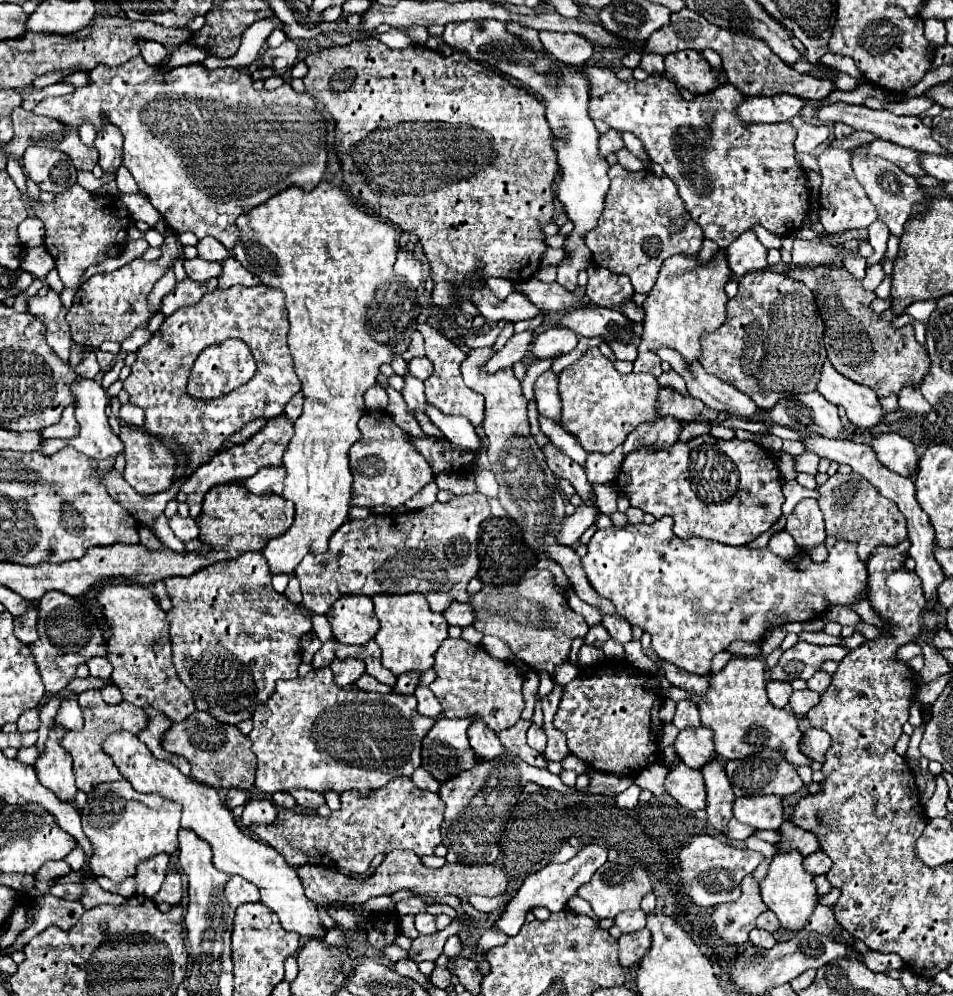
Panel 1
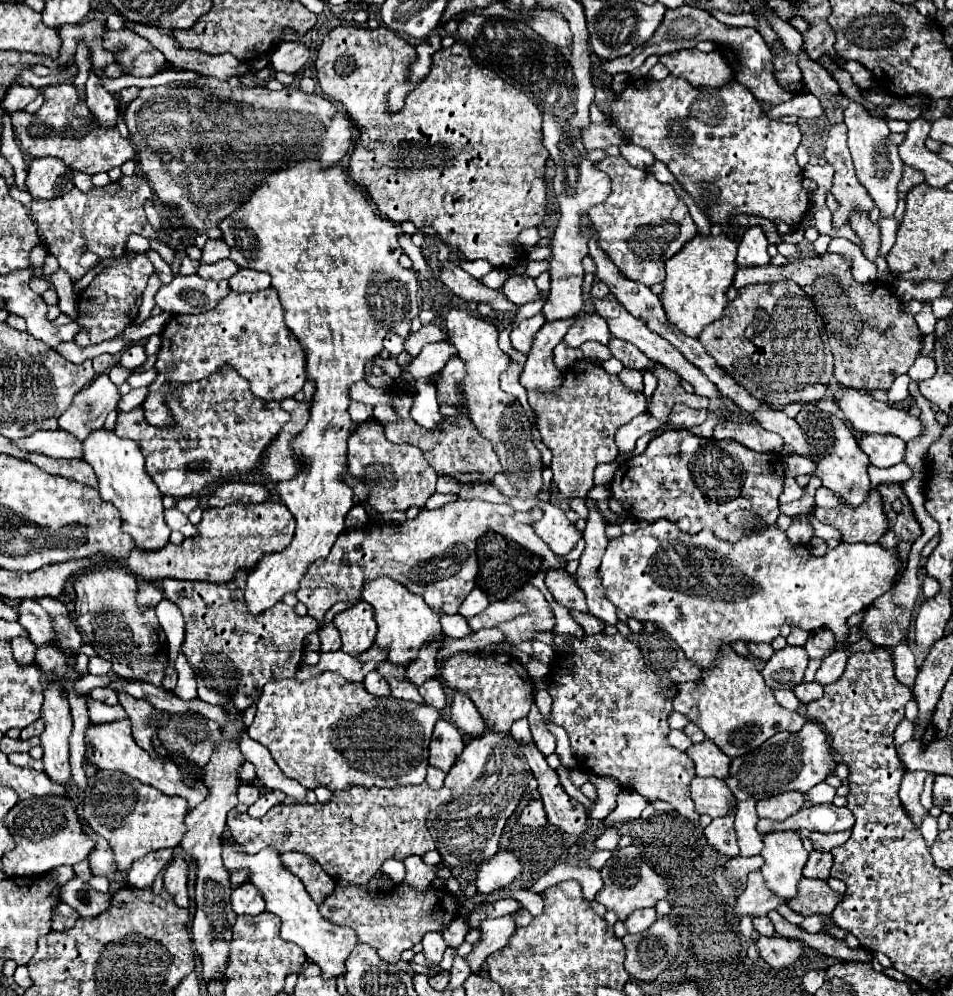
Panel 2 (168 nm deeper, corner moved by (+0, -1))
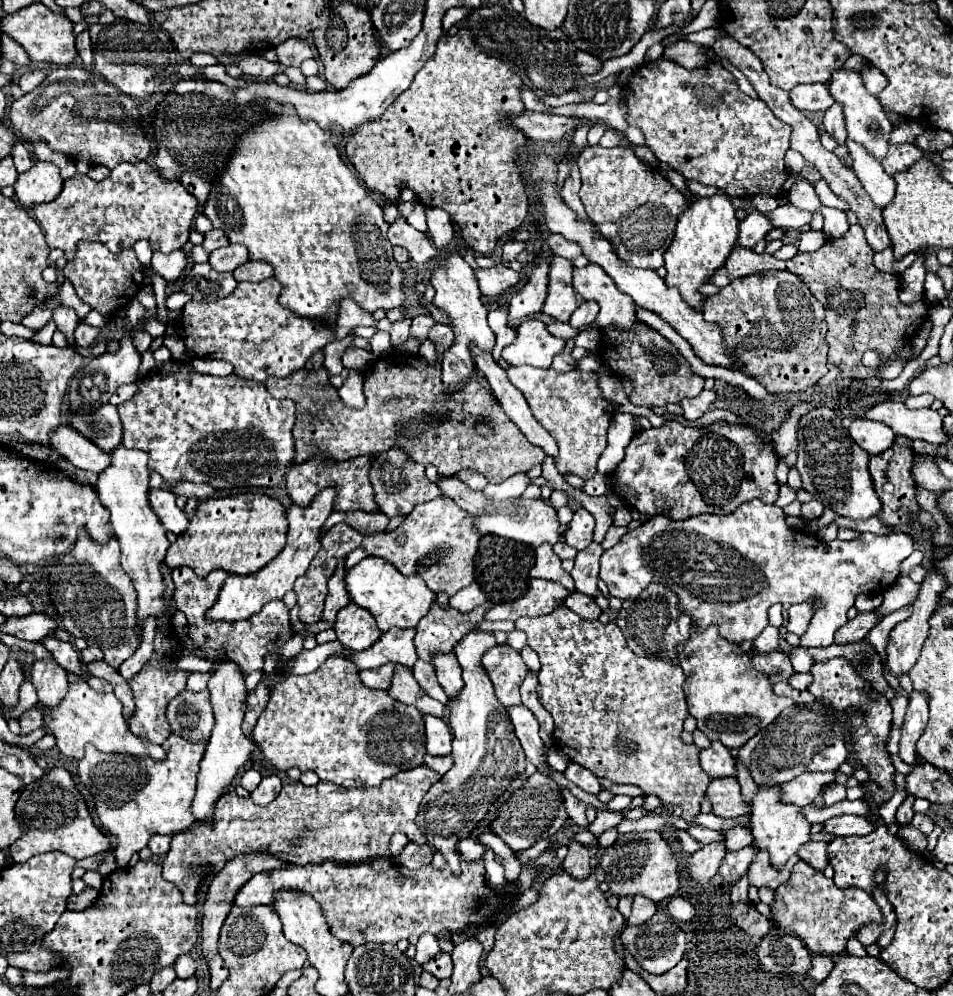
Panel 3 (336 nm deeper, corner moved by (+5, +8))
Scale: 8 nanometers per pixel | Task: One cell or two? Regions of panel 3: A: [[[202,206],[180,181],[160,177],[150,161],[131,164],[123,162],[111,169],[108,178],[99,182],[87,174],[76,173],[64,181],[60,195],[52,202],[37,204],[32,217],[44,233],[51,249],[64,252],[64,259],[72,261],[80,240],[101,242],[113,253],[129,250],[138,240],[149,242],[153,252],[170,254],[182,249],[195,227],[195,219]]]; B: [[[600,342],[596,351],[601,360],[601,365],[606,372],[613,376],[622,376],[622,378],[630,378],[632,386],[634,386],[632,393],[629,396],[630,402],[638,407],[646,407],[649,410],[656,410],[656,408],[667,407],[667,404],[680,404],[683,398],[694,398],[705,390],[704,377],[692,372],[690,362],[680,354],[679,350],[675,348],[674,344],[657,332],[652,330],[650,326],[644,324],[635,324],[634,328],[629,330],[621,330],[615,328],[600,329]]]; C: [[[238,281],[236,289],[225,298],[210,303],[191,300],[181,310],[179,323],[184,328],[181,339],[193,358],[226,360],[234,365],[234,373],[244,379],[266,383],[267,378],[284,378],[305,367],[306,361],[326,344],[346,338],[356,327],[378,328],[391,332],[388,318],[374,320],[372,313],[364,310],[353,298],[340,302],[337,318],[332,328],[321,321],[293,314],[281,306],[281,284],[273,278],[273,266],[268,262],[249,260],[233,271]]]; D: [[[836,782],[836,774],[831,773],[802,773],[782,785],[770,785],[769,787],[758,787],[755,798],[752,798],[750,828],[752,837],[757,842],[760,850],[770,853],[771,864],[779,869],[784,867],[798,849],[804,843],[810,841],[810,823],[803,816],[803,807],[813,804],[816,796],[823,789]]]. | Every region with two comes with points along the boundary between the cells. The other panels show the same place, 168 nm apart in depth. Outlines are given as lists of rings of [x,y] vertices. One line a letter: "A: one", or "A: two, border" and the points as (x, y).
A: one
B: one
C: two, border (272, 277), (269, 276), (257, 282), (246, 280), (238, 282)
D: two, border (781, 785), (780, 797), (788, 803), (802, 807)

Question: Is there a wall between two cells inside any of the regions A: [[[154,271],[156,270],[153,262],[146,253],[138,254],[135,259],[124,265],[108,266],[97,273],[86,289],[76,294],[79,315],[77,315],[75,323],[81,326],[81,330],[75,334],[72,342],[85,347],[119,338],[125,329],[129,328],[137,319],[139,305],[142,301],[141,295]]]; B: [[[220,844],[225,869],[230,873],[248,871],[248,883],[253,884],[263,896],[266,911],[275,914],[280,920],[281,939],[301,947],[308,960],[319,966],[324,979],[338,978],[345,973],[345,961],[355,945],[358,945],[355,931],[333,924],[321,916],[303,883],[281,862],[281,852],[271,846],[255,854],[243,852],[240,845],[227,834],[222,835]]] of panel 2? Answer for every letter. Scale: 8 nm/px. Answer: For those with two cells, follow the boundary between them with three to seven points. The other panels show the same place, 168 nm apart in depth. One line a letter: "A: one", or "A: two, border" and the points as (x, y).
A: one
B: one

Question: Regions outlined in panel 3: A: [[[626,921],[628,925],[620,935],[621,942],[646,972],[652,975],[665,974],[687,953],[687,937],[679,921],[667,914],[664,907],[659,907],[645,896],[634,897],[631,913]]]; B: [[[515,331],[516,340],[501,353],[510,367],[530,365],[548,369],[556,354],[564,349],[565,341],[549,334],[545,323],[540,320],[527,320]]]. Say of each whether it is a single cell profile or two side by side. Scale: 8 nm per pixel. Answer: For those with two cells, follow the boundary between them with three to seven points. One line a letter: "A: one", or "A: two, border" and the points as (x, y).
A: two, border (659, 907), (642, 923), (628, 925)
B: one

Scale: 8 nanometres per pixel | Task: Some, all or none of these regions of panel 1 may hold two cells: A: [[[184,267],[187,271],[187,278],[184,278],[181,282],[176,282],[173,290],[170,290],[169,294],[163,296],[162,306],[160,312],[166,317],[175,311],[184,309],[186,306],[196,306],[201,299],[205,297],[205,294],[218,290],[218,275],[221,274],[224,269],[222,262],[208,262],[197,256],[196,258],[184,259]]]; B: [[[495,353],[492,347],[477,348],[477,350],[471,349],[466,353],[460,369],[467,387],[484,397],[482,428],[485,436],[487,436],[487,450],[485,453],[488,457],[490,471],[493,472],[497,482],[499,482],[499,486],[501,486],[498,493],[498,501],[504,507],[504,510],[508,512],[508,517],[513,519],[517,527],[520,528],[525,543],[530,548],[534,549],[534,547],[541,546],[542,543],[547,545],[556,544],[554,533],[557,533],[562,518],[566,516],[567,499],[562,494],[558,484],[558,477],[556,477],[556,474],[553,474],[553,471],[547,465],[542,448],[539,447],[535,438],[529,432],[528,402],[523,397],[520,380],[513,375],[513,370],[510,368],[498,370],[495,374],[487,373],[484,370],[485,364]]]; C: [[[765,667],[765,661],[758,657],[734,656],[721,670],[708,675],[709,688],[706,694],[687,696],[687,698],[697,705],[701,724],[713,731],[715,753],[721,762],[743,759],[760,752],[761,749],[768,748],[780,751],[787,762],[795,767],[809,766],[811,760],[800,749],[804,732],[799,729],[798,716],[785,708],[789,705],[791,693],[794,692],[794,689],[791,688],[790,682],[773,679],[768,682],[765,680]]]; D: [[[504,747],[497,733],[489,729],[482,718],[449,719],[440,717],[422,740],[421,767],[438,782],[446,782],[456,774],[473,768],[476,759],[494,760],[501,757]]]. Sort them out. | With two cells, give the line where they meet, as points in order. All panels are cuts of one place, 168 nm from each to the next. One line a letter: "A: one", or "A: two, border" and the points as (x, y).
A: two, border (187, 277), (196, 281), (205, 281), (213, 276), (217, 277)
B: one
C: two, border (768, 682), (765, 685), (766, 696), (774, 705), (784, 708)
D: two, border (471, 719), (466, 733), (468, 743), (477, 757)

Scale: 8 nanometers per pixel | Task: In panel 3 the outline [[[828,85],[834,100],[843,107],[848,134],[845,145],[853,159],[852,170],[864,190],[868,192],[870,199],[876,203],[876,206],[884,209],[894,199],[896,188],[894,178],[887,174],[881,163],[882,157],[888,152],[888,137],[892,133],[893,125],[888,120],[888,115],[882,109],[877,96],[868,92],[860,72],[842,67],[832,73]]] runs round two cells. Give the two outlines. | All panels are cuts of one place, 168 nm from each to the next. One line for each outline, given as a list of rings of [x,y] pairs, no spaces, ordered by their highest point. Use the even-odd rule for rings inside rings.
[[[844,67],[832,73],[828,85],[829,92],[832,94],[834,100],[841,103],[843,107],[848,134],[847,138],[864,146],[871,156],[881,161],[882,157],[888,152],[888,137],[892,133],[893,125],[888,120],[888,115],[882,109],[882,105],[877,100],[877,96],[873,96],[873,94],[868,92],[860,72],[848,70]]]
[[[847,138],[845,145],[853,159],[854,174],[868,192],[870,199],[876,203],[876,206],[884,209],[895,196],[894,178],[887,174],[881,161],[871,156],[864,146],[850,138]]]

